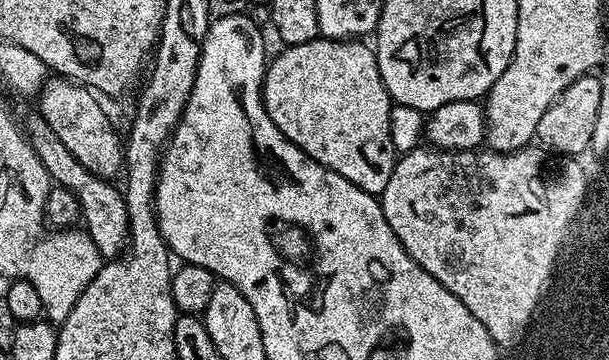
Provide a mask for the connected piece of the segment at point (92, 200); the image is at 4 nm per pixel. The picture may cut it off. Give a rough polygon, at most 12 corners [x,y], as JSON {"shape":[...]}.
{"shape":[[38,108],[21,116],[35,157],[77,195],[94,252],[127,248],[120,186],[90,173]]}

